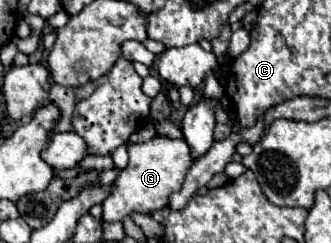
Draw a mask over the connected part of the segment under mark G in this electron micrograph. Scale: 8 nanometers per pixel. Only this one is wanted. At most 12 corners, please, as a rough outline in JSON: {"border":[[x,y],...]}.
{"border":[[185,139],[129,145],[103,221],[169,205],[193,155]]}

